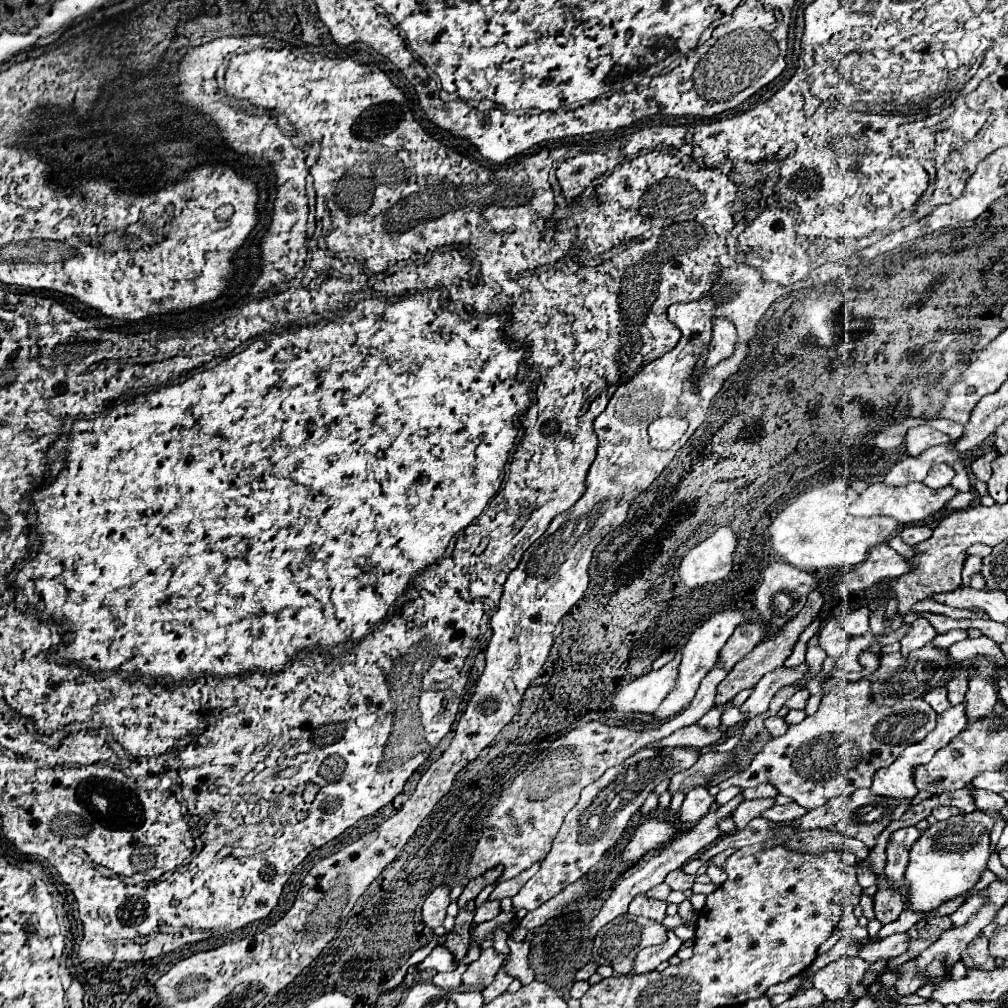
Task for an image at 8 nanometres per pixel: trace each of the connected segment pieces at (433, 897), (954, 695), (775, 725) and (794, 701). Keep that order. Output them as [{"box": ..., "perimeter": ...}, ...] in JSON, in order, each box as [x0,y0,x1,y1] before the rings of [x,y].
[{"box":[422,886,450,928],"perimeter":[[[438,886],[424,902],[422,906],[422,918],[428,928],[438,928],[442,926],[446,918],[446,908],[450,904],[450,888],[448,886]]]},{"box":[946,670,970,704],"perimeter":[[[960,670],[958,676],[954,676],[948,684],[946,684],[946,690],[948,690],[948,700],[950,704],[960,704],[960,700],[964,700],[964,694],[968,690],[968,676],[970,672],[968,670]]]},{"box":[766,716,788,738],"perimeter":[[[772,716],[766,720],[766,728],[770,730],[770,734],[776,738],[776,736],[782,736],[786,730],[788,730],[788,724],[784,722],[784,718],[780,716]]]},{"box":[786,688,810,710],"perimeter":[[[802,688],[802,690],[798,690],[798,692],[786,702],[786,706],[788,706],[788,708],[796,708],[796,710],[804,710],[808,698],[810,698],[810,692],[808,692],[806,688]]]}]

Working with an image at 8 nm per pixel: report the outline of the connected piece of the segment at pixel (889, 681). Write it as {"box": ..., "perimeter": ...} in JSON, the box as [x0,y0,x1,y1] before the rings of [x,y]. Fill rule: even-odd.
{"box":[872,642,954,706],"perimeter":[[[928,642],[924,648],[910,652],[908,656],[902,656],[900,652],[882,654],[880,668],[872,674],[872,700],[876,700],[880,706],[894,706],[898,700],[922,698],[932,688],[942,686],[948,680],[952,668],[954,662],[948,656],[948,650],[934,646],[934,642]]]}

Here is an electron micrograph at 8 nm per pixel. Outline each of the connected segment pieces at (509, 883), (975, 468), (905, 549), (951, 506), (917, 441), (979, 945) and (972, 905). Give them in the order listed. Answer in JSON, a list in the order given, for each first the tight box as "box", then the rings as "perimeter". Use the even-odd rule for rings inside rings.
[{"box":[488,862,540,900],"perimeter":[[[540,862],[532,864],[532,868],[520,872],[518,876],[500,882],[500,884],[492,890],[492,894],[490,894],[488,900],[502,900],[502,898],[512,898],[512,896],[516,896],[518,890],[520,890],[520,888],[522,888],[522,886],[524,886],[524,884],[526,884],[534,874],[536,874],[536,872],[538,872],[538,868],[540,868]]]},{"box":[972,450,998,482],"perimeter":[[[992,450],[992,452],[988,452],[988,454],[980,456],[980,458],[976,458],[976,460],[972,462],[972,474],[974,474],[978,480],[988,482],[990,476],[992,476],[990,464],[992,464],[992,460],[996,460],[996,456],[998,456],[996,450]]]},{"box":[888,536,916,558],"perimeter":[[[894,536],[890,542],[888,542],[900,556],[904,556],[904,558],[912,558],[916,552],[912,552],[912,546],[908,546],[900,536]]]},{"box":[946,492,976,512],"perimeter":[[[972,492],[956,494],[956,496],[946,504],[946,510],[950,510],[950,512],[958,512],[958,510],[962,510],[962,508],[968,508],[968,506],[972,504],[974,498],[976,498],[976,496],[974,496]]]},{"box":[906,424,950,456],"perimeter":[[[922,424],[922,426],[916,426],[916,428],[908,430],[906,452],[908,452],[908,456],[920,456],[930,446],[946,444],[946,442],[950,442],[950,436],[934,430],[930,424]]]},{"box":[960,936,994,970],"perimeter":[[[976,936],[966,950],[960,954],[962,964],[970,970],[970,968],[980,968],[980,970],[994,970],[994,958],[988,954],[988,938],[986,936]]]},{"box":[950,890,986,928],"perimeter":[[[980,890],[980,892],[976,892],[976,894],[972,894],[954,914],[950,914],[950,920],[952,920],[954,928],[966,924],[968,918],[984,904],[984,900],[986,900],[986,890]]]}]

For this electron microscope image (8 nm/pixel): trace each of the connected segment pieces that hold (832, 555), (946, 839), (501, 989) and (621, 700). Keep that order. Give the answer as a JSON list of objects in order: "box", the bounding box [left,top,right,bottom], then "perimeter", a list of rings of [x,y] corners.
[{"box":[770,480,898,570],"perimeter":[[[838,480],[838,482],[808,488],[800,492],[798,496],[794,496],[788,506],[784,506],[784,510],[770,524],[772,546],[782,556],[784,562],[796,568],[804,568],[804,570],[820,570],[820,568],[832,568],[832,566],[852,566],[854,568],[868,558],[874,546],[890,540],[890,536],[898,528],[896,520],[890,516],[852,516],[850,506],[854,503],[848,502],[848,494],[850,494],[850,488],[842,480]]]},{"box":[906,810,994,912],"perimeter":[[[974,810],[972,814],[960,814],[944,822],[936,822],[920,836],[920,840],[910,848],[910,864],[906,868],[906,880],[912,884],[912,910],[930,912],[942,902],[974,888],[974,884],[980,880],[982,870],[986,870],[986,862],[990,856],[992,826],[994,820],[988,814]]]},{"box":[481,966,514,1004],"perimeter":[[[502,966],[496,974],[494,982],[481,992],[484,1004],[488,1004],[494,998],[507,991],[513,980],[514,978],[508,975]]]},{"box":[610,652,682,714],"perimeter":[[[682,652],[676,654],[676,658],[666,664],[660,670],[652,670],[644,676],[632,680],[626,684],[612,700],[610,708],[624,714],[652,714],[660,702],[666,698],[666,694],[672,690],[672,684],[678,678],[678,664],[680,664]]]}]

